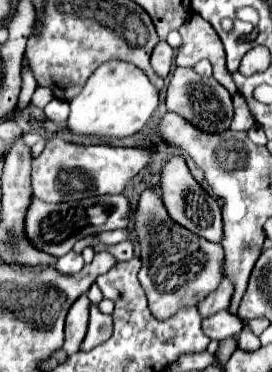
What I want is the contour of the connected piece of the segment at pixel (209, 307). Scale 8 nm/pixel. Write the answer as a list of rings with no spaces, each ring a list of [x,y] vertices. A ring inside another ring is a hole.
[[[223,271],[223,279],[221,279],[217,291],[213,291],[205,301],[201,301],[197,309],[203,317],[211,317],[213,313],[217,313],[221,309],[229,309],[231,297],[233,297],[233,283],[229,281],[229,277]]]

